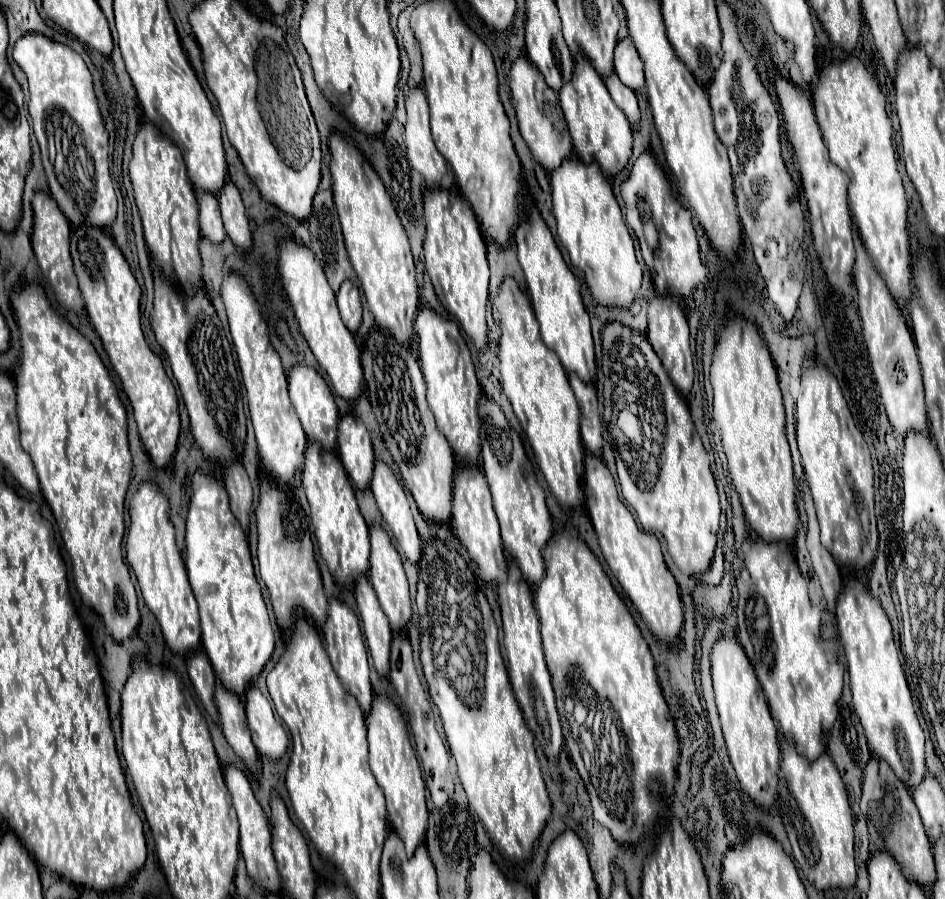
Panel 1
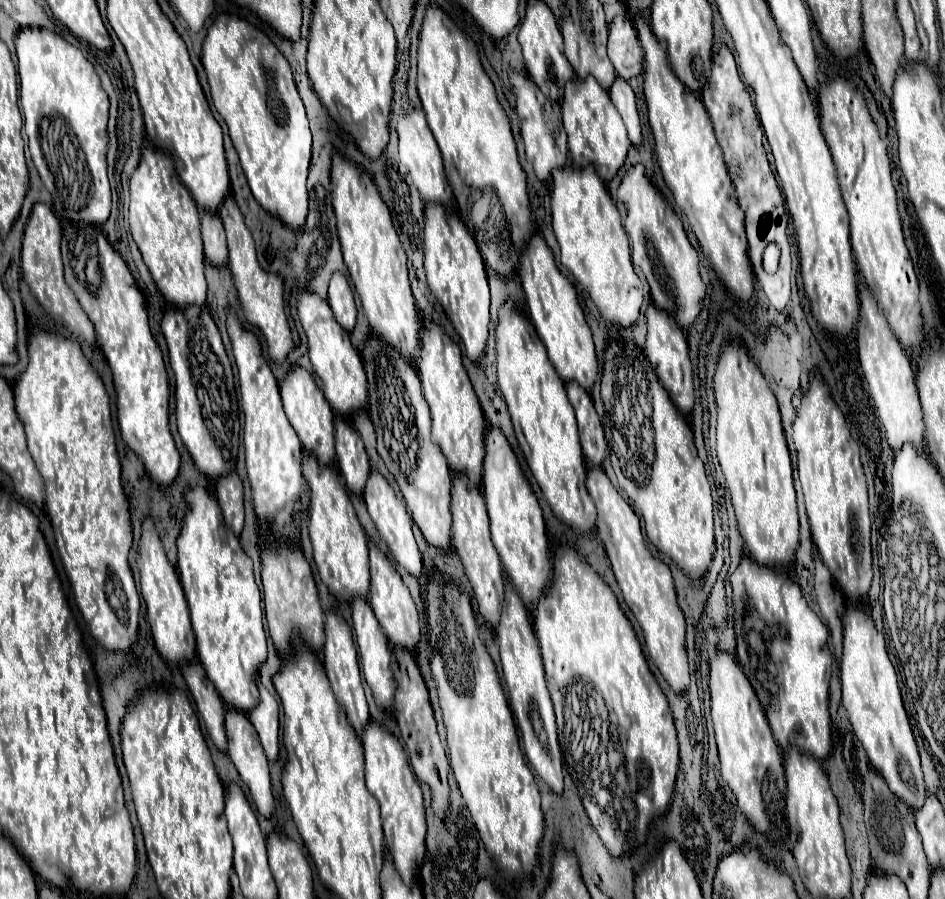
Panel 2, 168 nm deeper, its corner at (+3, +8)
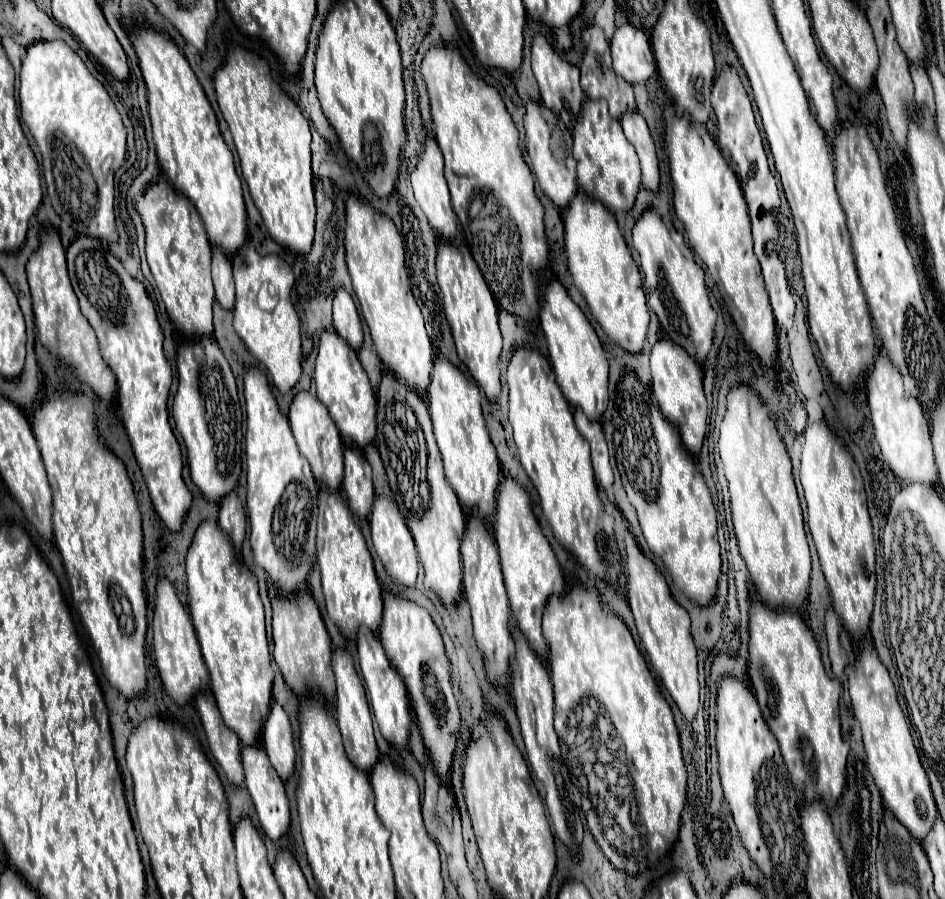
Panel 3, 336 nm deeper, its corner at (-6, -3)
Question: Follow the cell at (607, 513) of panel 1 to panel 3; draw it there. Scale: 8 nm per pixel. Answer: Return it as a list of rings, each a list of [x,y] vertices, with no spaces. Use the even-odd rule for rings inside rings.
[[[629,530],[625,532],[625,550],[627,550],[627,600],[635,616],[641,644],[649,654],[653,670],[665,684],[667,692],[679,706],[681,714],[687,720],[693,720],[699,706],[699,682],[697,682],[697,650],[689,630],[691,628],[689,614],[673,600],[665,576],[651,560],[643,556],[635,536]]]

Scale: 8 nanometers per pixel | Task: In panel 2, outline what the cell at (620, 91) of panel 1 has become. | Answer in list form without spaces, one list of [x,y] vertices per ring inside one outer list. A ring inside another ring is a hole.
[[[616,79],[612,89],[610,89],[610,99],[616,105],[618,113],[622,115],[626,129],[628,129],[628,137],[632,141],[632,145],[636,149],[640,149],[642,145],[642,133],[640,133],[640,119],[638,119],[638,109],[636,109],[636,99],[634,93],[630,89],[630,85],[624,79]]]

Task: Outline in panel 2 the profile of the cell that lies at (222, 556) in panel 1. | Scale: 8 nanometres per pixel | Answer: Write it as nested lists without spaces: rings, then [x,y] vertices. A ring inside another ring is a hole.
[[[194,487],[188,491],[186,495],[186,501],[190,501],[190,511],[186,511],[186,517],[184,517],[184,523],[182,523],[182,531],[178,535],[178,575],[180,575],[180,583],[182,583],[182,589],[184,589],[184,595],[186,595],[186,601],[188,601],[188,609],[190,609],[190,619],[192,619],[192,629],[194,629],[194,635],[196,635],[196,653],[198,653],[198,659],[204,667],[204,671],[208,673],[208,679],[216,685],[216,691],[220,693],[222,701],[236,709],[236,711],[242,711],[242,713],[248,713],[256,707],[260,695],[258,695],[258,687],[256,687],[256,673],[258,673],[258,665],[266,659],[266,633],[264,633],[264,623],[262,623],[262,607],[260,607],[260,589],[254,581],[254,571],[252,571],[252,561],[250,557],[242,551],[242,547],[238,545],[238,537],[224,525],[222,517],[220,517],[220,507],[216,505],[216,497],[210,495],[204,487]]]

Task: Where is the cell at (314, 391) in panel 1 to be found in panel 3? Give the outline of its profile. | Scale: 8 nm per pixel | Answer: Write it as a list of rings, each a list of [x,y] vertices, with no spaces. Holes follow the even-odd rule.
[[[299,392],[289,408],[289,424],[293,430],[293,436],[297,440],[297,446],[301,454],[309,460],[313,476],[319,484],[325,484],[329,490],[339,490],[343,480],[343,444],[341,436],[337,432],[337,426],[333,424],[327,408],[311,396],[309,392]]]

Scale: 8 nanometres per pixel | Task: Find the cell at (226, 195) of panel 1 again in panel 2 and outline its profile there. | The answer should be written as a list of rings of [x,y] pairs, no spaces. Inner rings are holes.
[[[228,197],[224,201],[224,205],[220,207],[220,219],[224,223],[226,229],[226,239],[228,239],[228,267],[232,271],[232,279],[238,291],[238,299],[242,305],[242,313],[246,317],[246,321],[254,327],[258,327],[258,331],[264,335],[266,341],[266,353],[270,355],[270,359],[274,363],[282,363],[292,347],[292,337],[290,337],[290,327],[286,321],[286,313],[284,313],[284,305],[282,305],[282,295],[284,295],[284,281],[278,273],[270,273],[264,271],[258,263],[256,249],[254,249],[254,241],[252,235],[248,231],[248,227],[244,225],[244,217],[236,205],[236,201],[232,197]]]

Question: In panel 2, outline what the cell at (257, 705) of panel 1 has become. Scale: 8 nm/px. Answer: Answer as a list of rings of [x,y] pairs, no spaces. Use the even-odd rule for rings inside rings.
[[[258,683],[258,689],[260,689],[260,703],[248,713],[248,719],[252,721],[252,725],[256,727],[256,731],[260,735],[268,761],[276,761],[276,757],[280,753],[278,703],[262,683]]]

